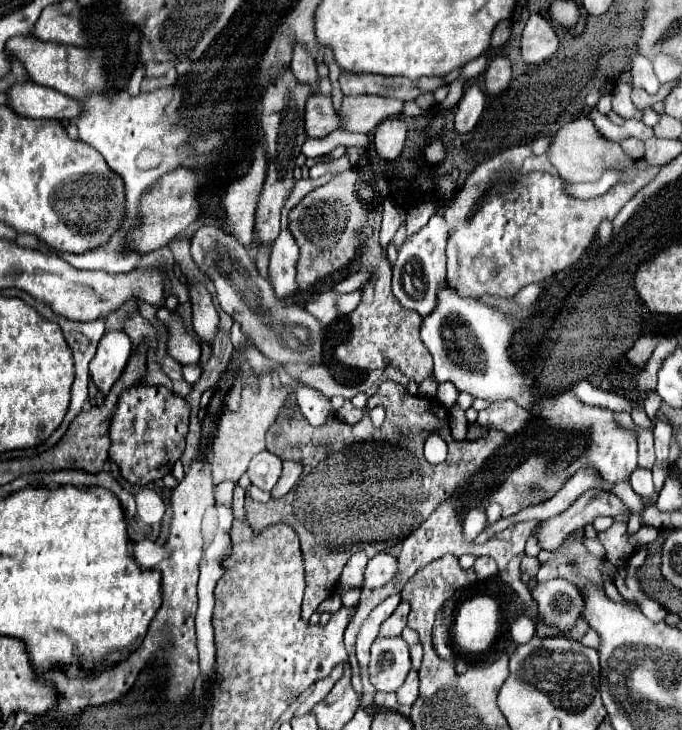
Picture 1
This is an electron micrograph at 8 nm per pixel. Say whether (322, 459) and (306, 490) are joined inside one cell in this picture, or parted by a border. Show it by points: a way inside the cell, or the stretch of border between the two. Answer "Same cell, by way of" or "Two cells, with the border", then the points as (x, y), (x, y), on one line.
Same cell, by way of (314, 476)

